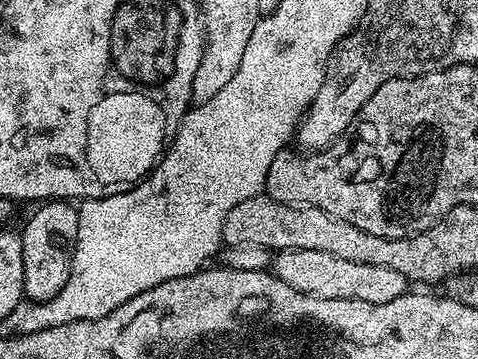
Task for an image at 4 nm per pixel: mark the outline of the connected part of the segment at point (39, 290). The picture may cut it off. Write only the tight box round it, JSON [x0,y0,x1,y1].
[20,200,78,302]

